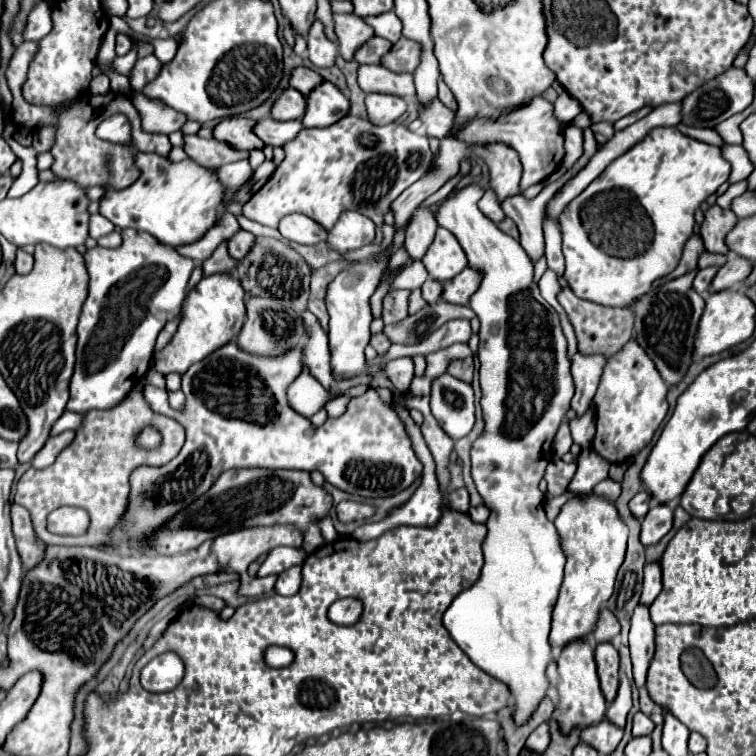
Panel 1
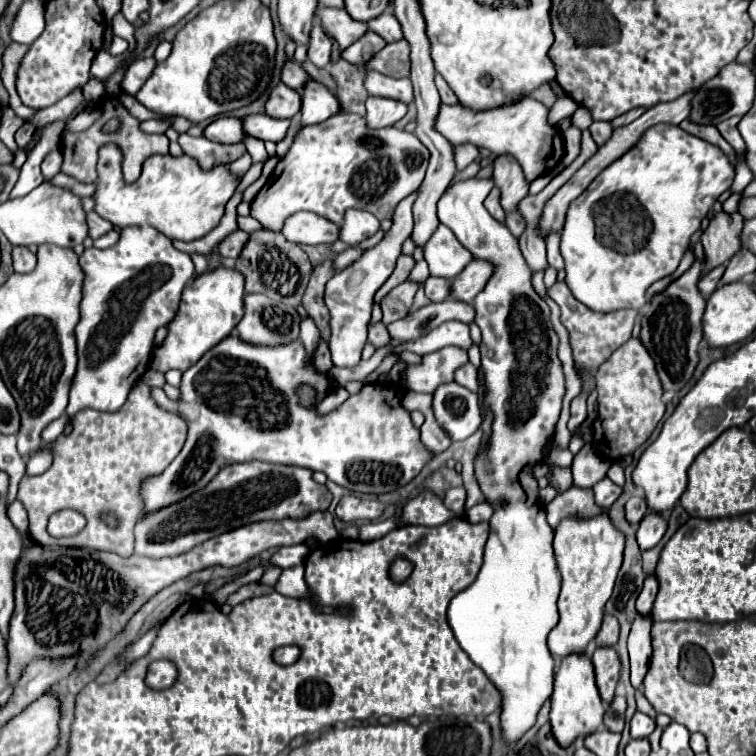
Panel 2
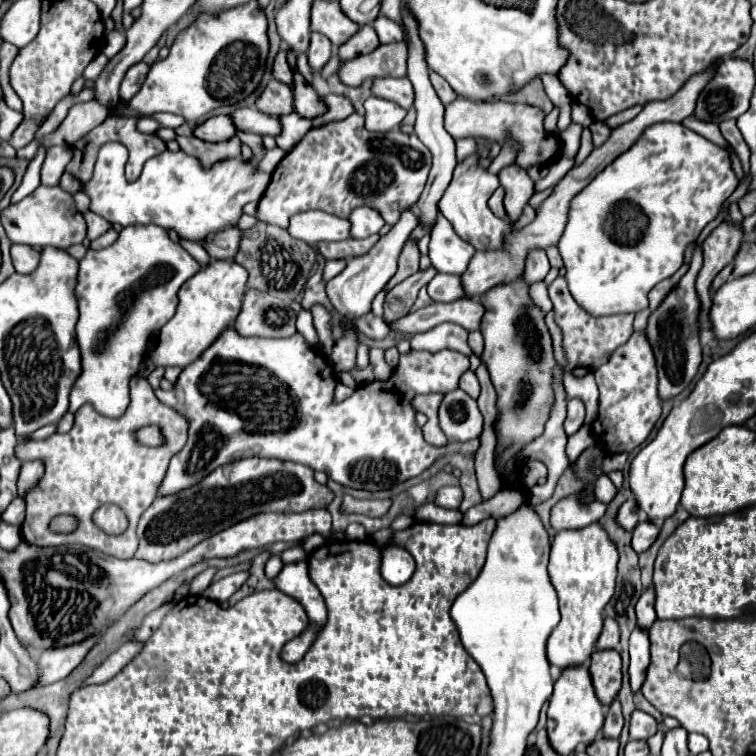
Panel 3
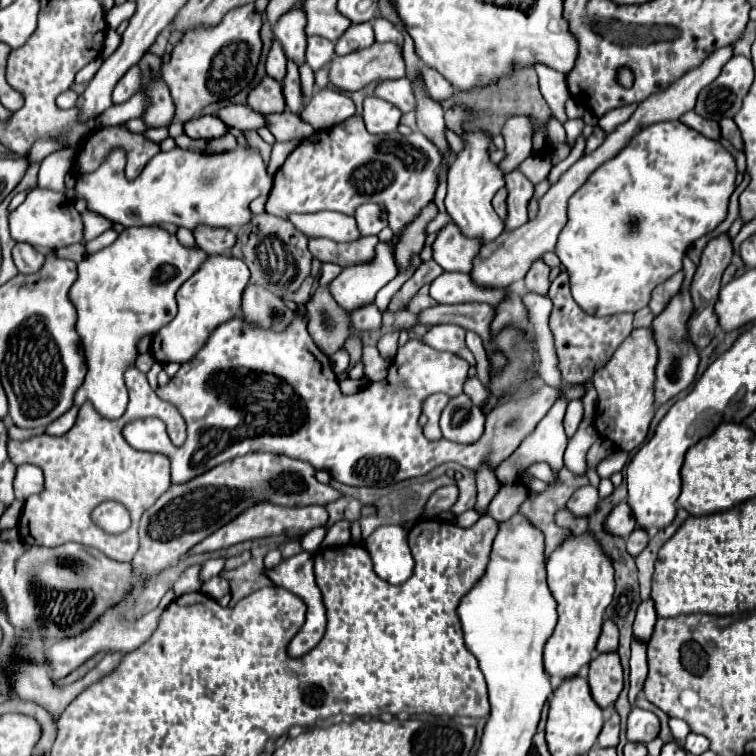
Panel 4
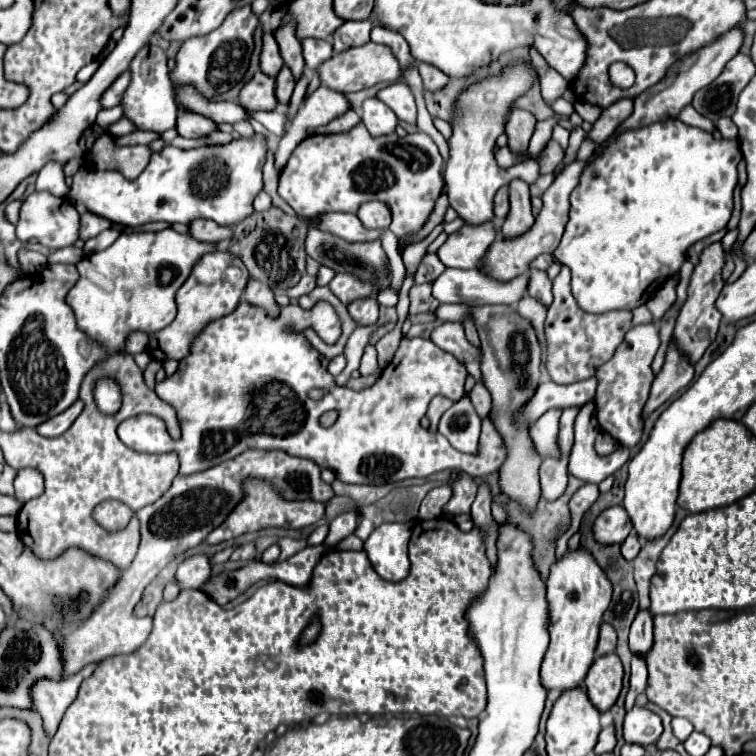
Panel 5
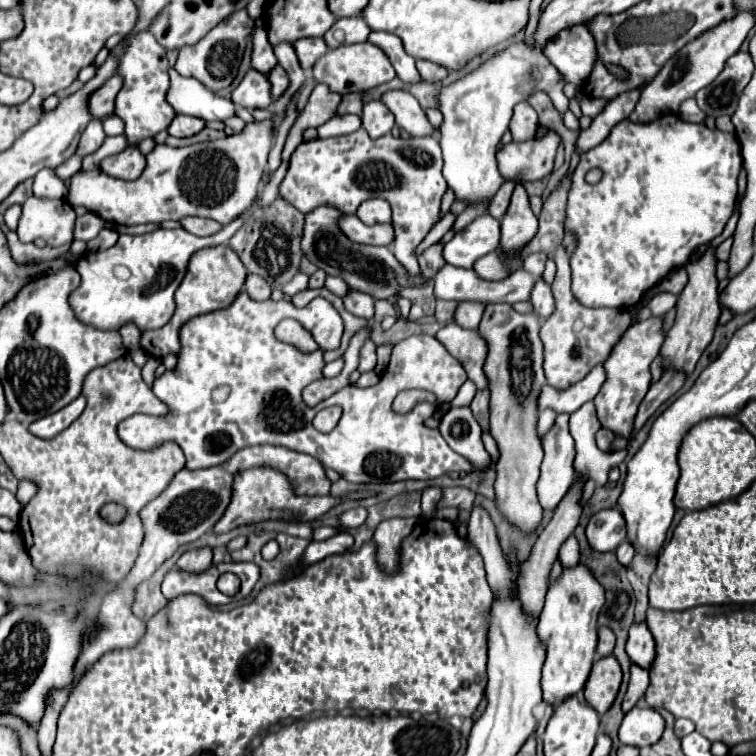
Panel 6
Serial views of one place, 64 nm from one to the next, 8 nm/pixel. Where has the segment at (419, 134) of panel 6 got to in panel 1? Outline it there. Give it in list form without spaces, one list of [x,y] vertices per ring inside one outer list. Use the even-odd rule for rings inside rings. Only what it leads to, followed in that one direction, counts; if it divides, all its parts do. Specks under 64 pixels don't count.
[[[360,66],[358,84],[364,92],[392,94],[392,96],[400,96],[400,98],[414,96],[412,74],[394,74],[382,66]]]

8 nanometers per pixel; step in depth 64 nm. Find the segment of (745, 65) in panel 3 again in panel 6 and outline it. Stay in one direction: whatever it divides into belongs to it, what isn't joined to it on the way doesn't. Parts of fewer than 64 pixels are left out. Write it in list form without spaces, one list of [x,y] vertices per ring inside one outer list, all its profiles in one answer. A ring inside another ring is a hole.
[[[736,52],[732,58],[728,58],[720,76],[710,86],[702,88],[696,94],[698,106],[704,110],[704,114],[710,114],[714,118],[734,114],[740,92],[750,82],[752,74],[754,74],[752,56],[748,52]]]

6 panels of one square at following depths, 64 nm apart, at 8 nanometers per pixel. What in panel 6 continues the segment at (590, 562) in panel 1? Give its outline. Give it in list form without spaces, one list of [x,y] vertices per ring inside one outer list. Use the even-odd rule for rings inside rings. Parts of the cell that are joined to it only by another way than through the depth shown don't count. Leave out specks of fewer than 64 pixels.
[[[582,564],[562,570],[560,580],[550,584],[544,610],[536,626],[536,634],[546,646],[546,660],[542,666],[542,700],[546,704],[558,706],[584,688],[596,658],[596,618],[602,604],[604,588]]]

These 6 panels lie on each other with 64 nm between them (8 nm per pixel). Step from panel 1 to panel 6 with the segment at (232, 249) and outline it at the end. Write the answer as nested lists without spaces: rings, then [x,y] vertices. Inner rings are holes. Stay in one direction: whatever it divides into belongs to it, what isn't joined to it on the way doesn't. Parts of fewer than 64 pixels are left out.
[[[182,218],[180,224],[186,232],[190,232],[194,236],[210,236],[222,228],[222,224],[218,224],[214,220],[206,220],[206,218]]]

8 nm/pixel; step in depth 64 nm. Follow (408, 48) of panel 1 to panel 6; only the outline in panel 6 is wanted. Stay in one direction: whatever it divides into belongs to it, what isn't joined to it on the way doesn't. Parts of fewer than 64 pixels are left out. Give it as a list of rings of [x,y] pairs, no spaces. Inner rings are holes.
[[[360,42],[360,44],[344,44],[338,48],[330,48],[328,54],[324,54],[316,64],[314,64],[314,80],[326,84],[332,92],[338,94],[348,94],[356,90],[370,90],[378,84],[390,82],[396,72],[394,66],[390,64],[388,56],[374,44],[370,42]]]

